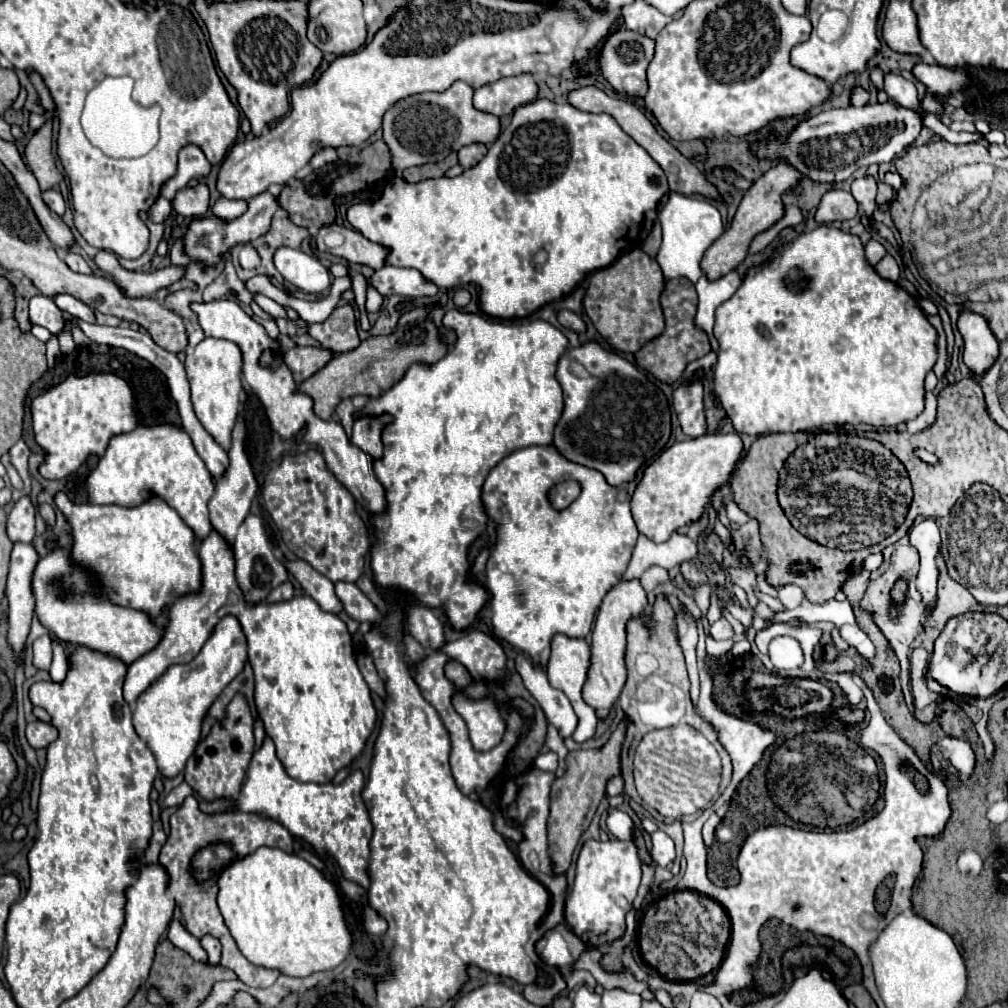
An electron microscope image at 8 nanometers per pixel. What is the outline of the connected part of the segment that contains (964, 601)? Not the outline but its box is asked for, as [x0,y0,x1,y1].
[915,551,1003,652]

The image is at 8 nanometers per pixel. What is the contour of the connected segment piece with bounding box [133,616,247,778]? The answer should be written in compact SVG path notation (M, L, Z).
M225 616L217 624L213 636L205 642L201 652L189 664L175 664L175 666L171 666L163 676L159 676L151 684L151 688L145 694L141 694L137 698L137 706L135 706L135 712L133 712L133 722L135 722L137 734L141 736L141 740L151 748L153 758L157 760L157 766L159 766L163 776L173 778L173 776L177 776L185 768L187 758L197 748L199 732L201 732L201 722L203 722L211 702L243 670L245 660L247 660L247 644L245 644L245 636L243 636L241 624L237 622L235 616Z

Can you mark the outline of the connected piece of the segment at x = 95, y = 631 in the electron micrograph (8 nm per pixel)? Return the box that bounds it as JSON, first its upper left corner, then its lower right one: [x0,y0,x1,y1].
[33,548,161,664]

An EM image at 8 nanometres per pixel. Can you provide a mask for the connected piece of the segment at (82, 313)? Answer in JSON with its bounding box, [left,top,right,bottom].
[53,294,95,322]

